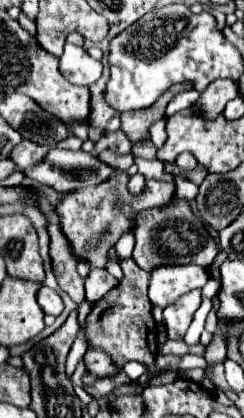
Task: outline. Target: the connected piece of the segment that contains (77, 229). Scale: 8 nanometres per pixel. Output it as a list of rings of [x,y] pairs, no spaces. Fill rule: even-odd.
[[[109,177],[105,183],[99,183],[95,187],[87,187],[87,189],[77,189],[71,191],[69,195],[65,195],[61,199],[61,203],[57,203],[57,213],[61,217],[61,229],[65,233],[65,237],[69,239],[69,243],[73,245],[73,253],[79,259],[87,259],[91,263],[91,267],[105,267],[107,261],[107,251],[117,243],[119,235],[133,229],[135,225],[135,215],[143,209],[151,209],[151,207],[159,207],[161,201],[169,201],[169,197],[173,195],[175,185],[173,183],[165,183],[165,181],[147,181],[147,201],[135,201],[135,195],[129,195],[127,189],[119,183],[119,185],[111,185],[109,181],[115,177]]]

